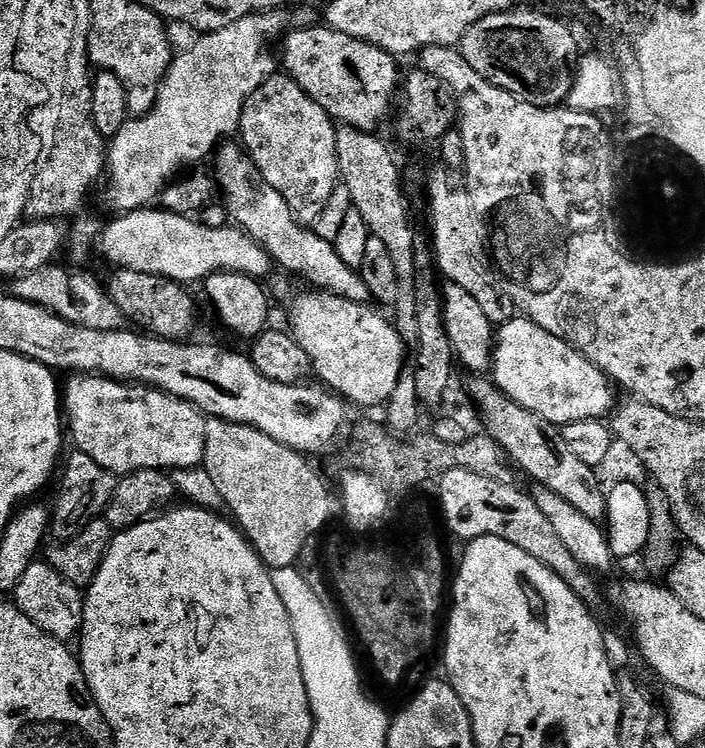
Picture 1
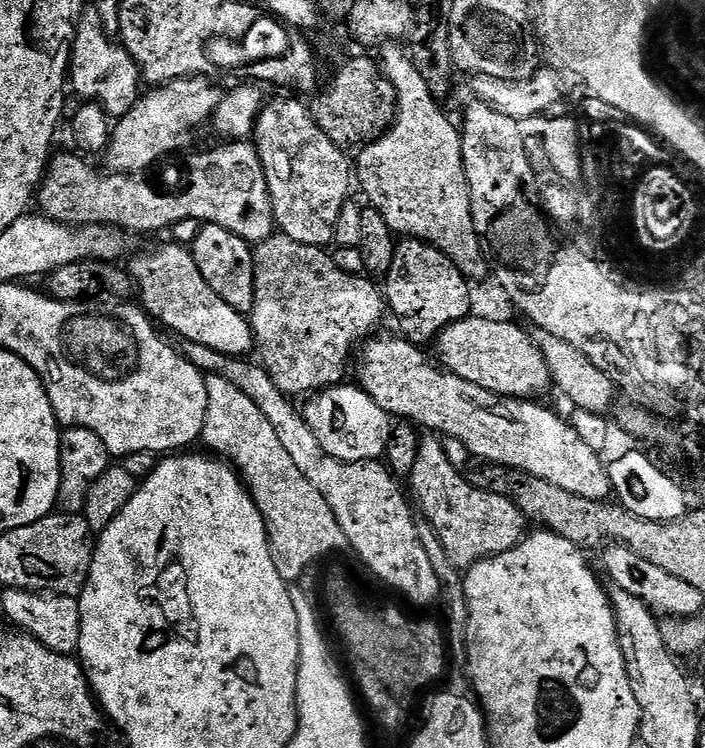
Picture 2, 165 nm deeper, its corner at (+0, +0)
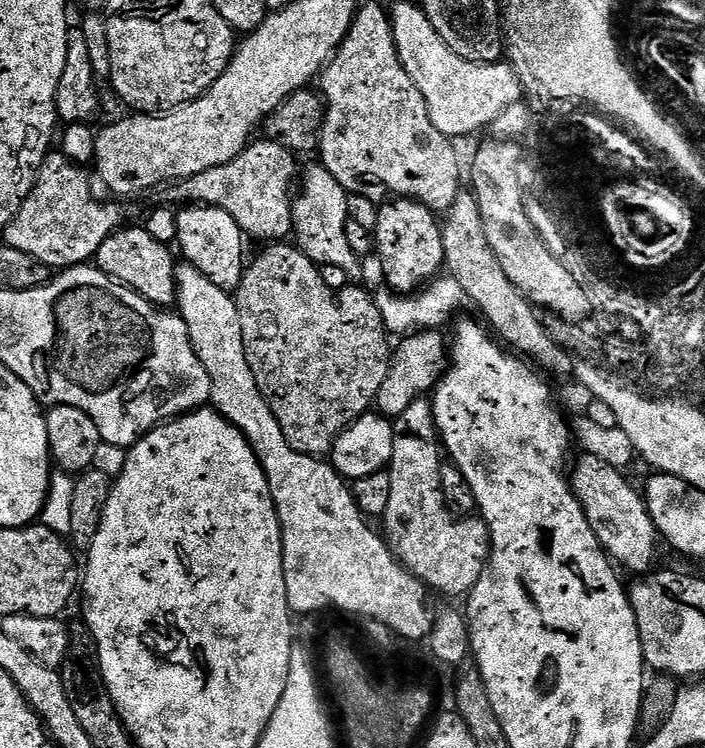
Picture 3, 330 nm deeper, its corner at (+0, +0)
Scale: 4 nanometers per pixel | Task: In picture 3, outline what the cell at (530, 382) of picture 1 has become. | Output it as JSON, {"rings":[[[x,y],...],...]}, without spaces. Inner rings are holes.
{"rings":[[[416,330],[413,331],[411,336],[405,336],[403,339],[399,341],[398,347],[393,351],[392,354],[392,365],[390,366],[390,370],[386,374],[386,378],[382,381],[382,390],[378,390],[378,394],[376,395],[376,402],[375,407],[378,409],[379,415],[386,416],[389,418],[395,418],[402,414],[402,410],[406,410],[406,406],[410,406],[420,397],[423,397],[425,394],[431,393],[433,389],[435,389],[436,385],[439,384],[441,376],[444,375],[446,369],[449,367],[450,364],[450,352],[449,349],[446,347],[446,340],[444,344],[444,336],[443,331],[440,330]]]}

